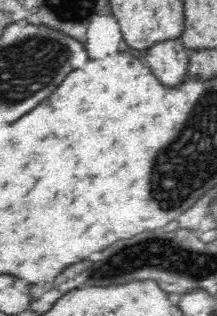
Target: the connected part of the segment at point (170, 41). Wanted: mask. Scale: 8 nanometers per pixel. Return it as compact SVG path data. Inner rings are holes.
M178 36L156 40L144 48L145 64L164 84L177 84L188 68L188 46Z

